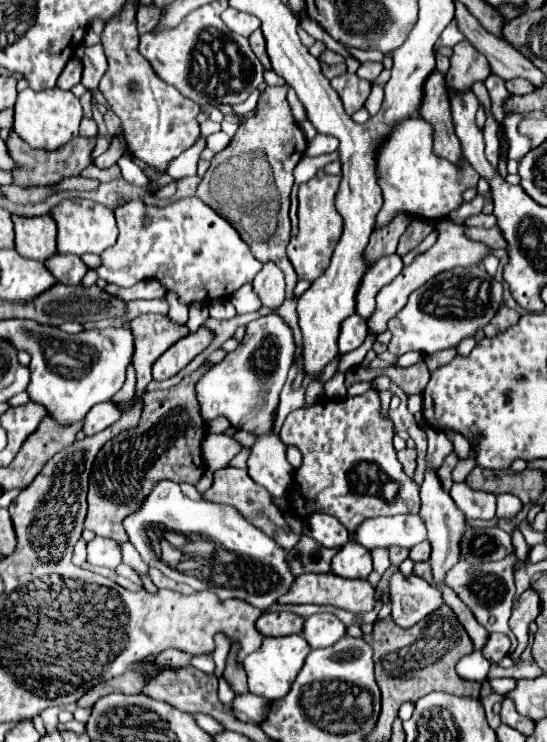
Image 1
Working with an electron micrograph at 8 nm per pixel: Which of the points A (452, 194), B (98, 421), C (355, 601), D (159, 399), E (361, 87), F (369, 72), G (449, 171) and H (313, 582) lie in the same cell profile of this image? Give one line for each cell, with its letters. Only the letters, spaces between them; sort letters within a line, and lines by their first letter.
A G
B
C H
D
E
F

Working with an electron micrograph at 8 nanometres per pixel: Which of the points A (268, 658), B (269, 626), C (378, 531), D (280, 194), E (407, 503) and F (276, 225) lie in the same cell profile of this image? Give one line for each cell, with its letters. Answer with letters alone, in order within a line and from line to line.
A
B
C
D F
E

